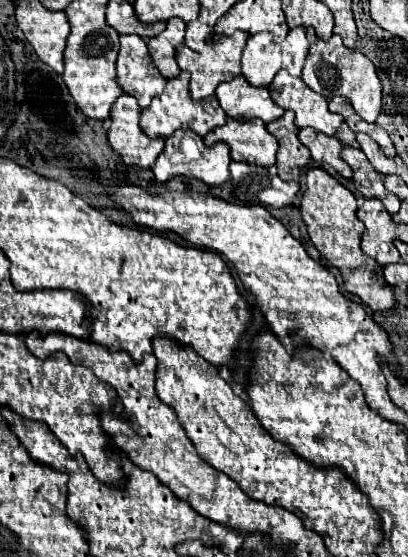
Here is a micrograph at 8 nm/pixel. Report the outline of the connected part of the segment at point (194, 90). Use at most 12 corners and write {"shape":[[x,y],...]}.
{"shape":[[197,23],[186,24],[175,51],[181,71],[191,73],[195,101],[215,95],[215,87],[241,75],[247,33],[213,33],[191,49]]}

